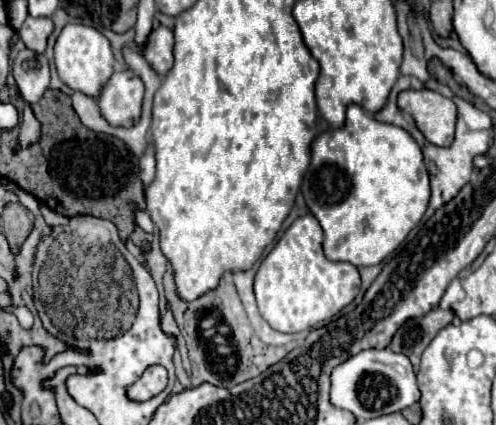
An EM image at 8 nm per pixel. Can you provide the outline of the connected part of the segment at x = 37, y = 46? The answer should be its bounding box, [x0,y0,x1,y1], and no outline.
[19,16,53,54]

